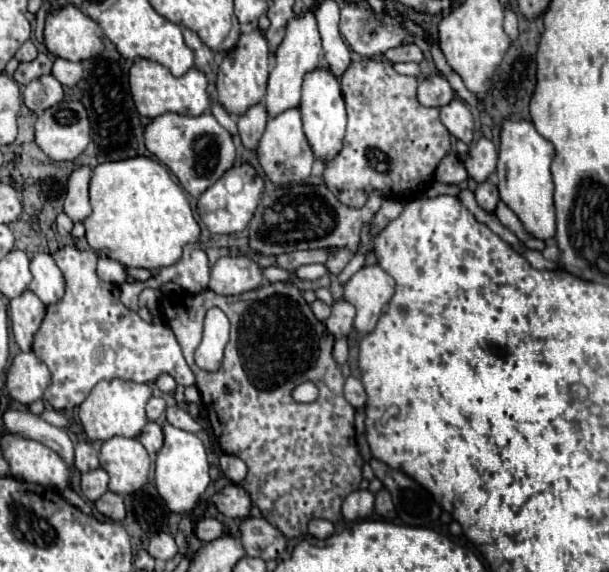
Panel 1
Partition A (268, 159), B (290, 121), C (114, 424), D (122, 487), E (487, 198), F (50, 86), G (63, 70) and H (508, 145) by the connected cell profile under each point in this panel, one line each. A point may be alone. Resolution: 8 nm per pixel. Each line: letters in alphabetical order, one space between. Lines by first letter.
A B
C
D
E
F
G
H

